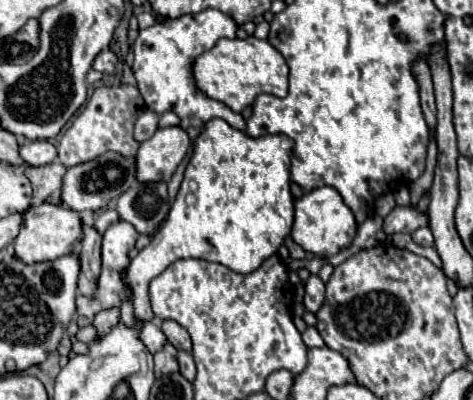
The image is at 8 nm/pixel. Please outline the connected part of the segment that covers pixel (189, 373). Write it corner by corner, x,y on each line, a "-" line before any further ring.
178,352
178,362
180,362
180,374
188,380
188,382
194,382
196,378
196,366
194,366
194,360
188,352

